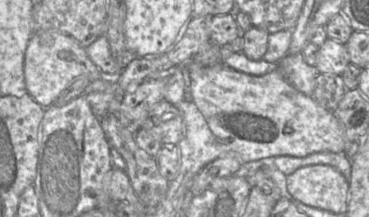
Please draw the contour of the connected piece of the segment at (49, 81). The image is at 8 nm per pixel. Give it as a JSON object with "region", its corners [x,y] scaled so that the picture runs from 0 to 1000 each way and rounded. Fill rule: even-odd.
{"region":[[[114,138],[89,152],[65,253],[65,359],[73,429],[111,488],[130,498],[211,350],[233,350],[247,378],[276,364],[276,332],[236,258],[233,230],[198,171],[149,143]]]}

